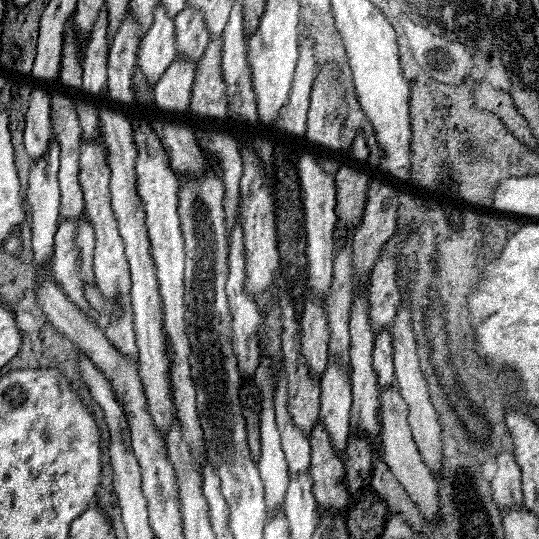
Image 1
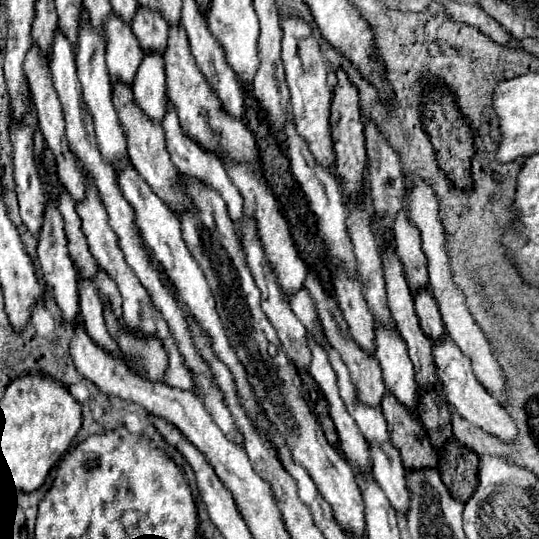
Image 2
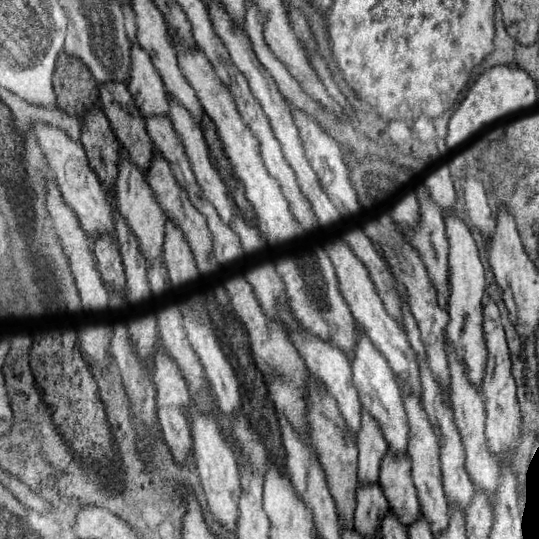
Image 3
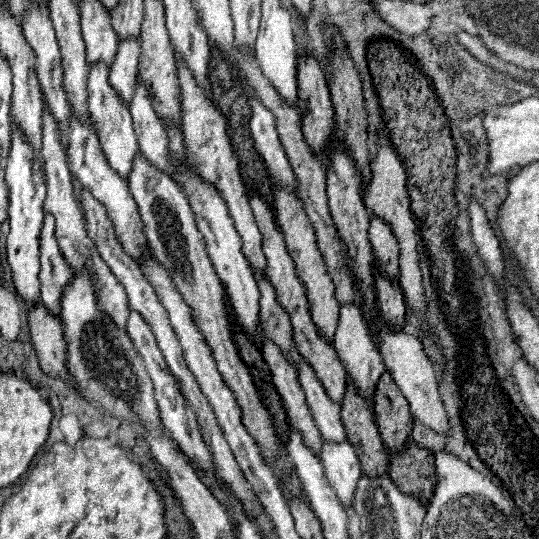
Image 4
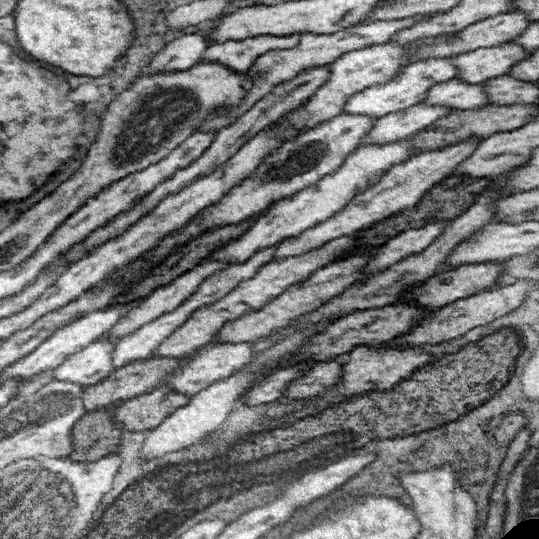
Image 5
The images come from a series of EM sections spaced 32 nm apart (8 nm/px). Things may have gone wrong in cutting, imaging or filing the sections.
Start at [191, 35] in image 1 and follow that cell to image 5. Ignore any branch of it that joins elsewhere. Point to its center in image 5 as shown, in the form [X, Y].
[507, 90]

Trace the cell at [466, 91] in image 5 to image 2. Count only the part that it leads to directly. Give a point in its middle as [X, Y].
[149, 87]

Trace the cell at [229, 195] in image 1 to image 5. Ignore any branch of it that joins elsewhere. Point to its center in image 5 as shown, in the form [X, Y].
[397, 126]

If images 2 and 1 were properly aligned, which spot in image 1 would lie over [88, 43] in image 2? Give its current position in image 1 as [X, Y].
[128, 20]

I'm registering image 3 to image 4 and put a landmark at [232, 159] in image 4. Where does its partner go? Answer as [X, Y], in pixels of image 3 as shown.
[257, 361]

